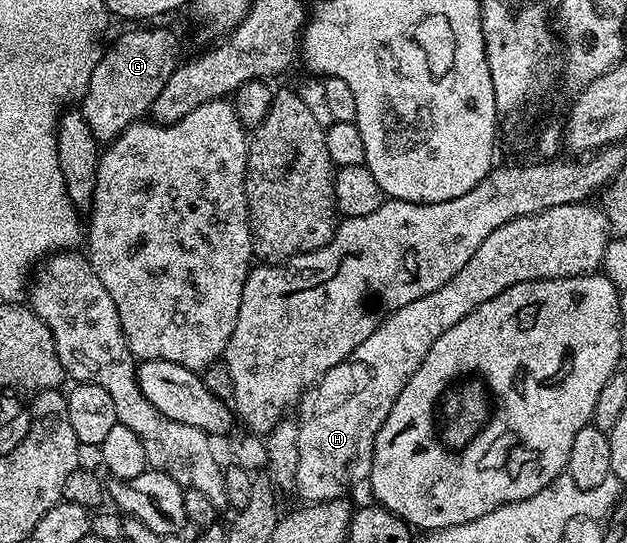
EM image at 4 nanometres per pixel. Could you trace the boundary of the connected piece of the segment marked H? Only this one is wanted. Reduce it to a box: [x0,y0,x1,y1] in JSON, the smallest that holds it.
[295,202,608,504]

